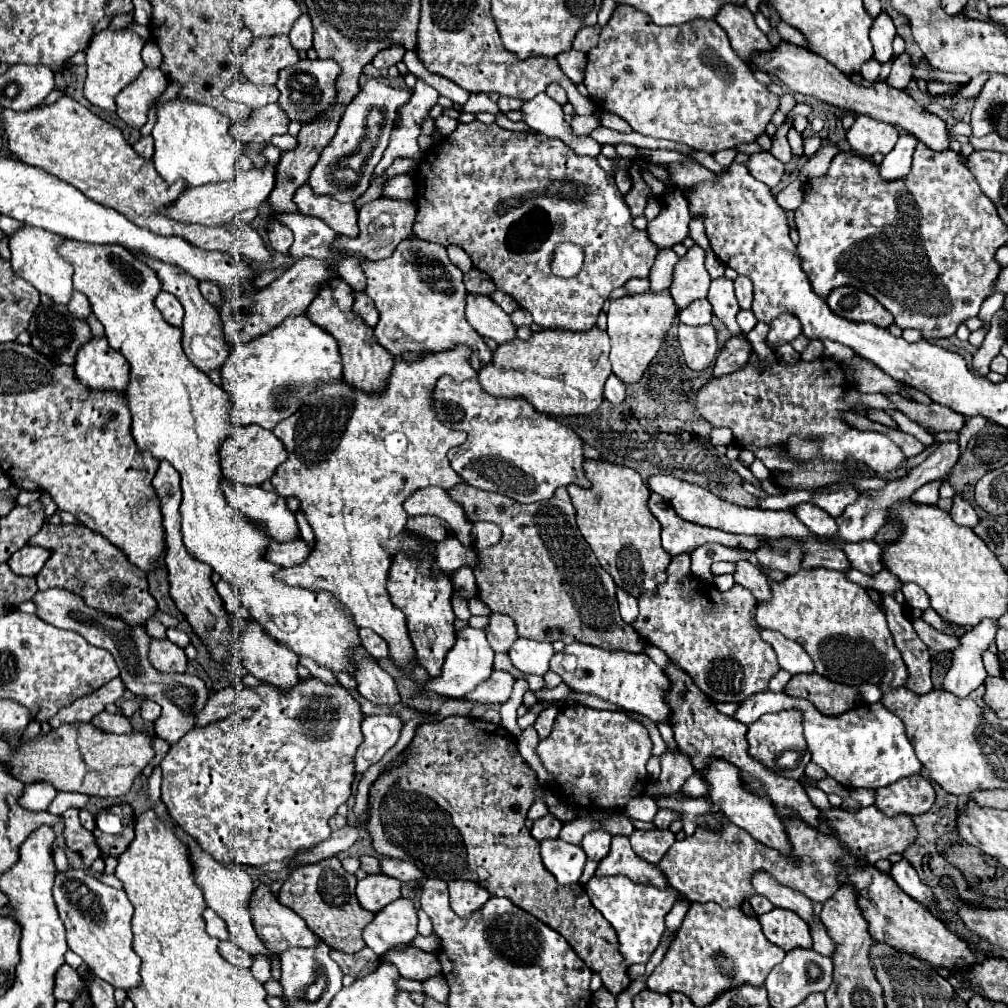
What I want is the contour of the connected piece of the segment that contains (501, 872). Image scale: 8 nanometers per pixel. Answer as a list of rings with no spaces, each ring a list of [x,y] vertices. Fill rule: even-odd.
[[[447,717],[439,723],[427,723],[417,729],[415,739],[409,745],[409,761],[401,769],[381,773],[371,787],[367,833],[373,839],[373,849],[381,855],[413,861],[419,869],[425,869],[427,877],[441,877],[445,881],[469,879],[485,887],[497,897],[511,899],[517,907],[529,911],[533,917],[555,929],[573,947],[579,959],[603,979],[603,987],[619,995],[631,983],[627,975],[629,965],[619,951],[617,933],[609,921],[593,909],[585,889],[581,885],[561,885],[545,869],[539,855],[539,843],[527,833],[525,817],[535,801],[535,789],[539,787],[535,771],[519,755],[513,735],[495,723],[473,717]],[[483,867],[489,877],[477,877],[477,869]]]

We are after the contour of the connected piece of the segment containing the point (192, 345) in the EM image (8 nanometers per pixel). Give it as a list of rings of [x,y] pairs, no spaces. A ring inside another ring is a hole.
[[[131,251],[133,257],[137,257],[139,261],[143,261],[149,269],[155,271],[155,275],[159,277],[161,285],[165,291],[173,293],[183,309],[185,309],[185,317],[183,317],[183,351],[187,355],[187,359],[197,367],[201,369],[203,373],[209,373],[213,369],[221,369],[221,365],[225,363],[225,359],[229,357],[229,345],[225,345],[225,337],[221,337],[221,319],[217,317],[217,309],[213,305],[209,305],[205,301],[205,297],[201,297],[197,285],[199,281],[195,277],[191,277],[189,273],[183,273],[181,267],[173,267],[173,265],[167,265],[163,261],[155,261],[151,257],[145,257],[143,253],[137,253],[137,251]]]

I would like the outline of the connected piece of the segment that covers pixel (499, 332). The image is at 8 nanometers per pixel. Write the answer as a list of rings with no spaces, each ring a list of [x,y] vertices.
[[[467,293],[465,317],[481,337],[491,337],[497,343],[505,343],[517,337],[517,329],[513,327],[509,315],[503,309],[499,309],[497,303],[489,297]]]

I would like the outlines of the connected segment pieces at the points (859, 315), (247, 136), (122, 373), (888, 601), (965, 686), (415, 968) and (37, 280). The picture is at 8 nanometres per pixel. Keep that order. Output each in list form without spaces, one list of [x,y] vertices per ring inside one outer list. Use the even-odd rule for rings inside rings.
[[[849,287],[835,289],[827,297],[827,305],[835,315],[845,317],[847,321],[873,323],[881,329],[887,329],[893,323],[893,315],[885,311],[885,307],[879,301],[873,301],[873,297],[861,293],[859,289],[849,289]]]
[[[277,103],[253,109],[249,119],[243,123],[233,123],[231,125],[231,135],[235,137],[239,149],[243,151],[245,145],[251,143],[269,143],[273,135],[283,135],[287,133],[289,119],[285,113],[281,113],[281,107]]]
[[[91,337],[79,351],[75,359],[75,373],[81,383],[89,385],[91,389],[101,391],[125,391],[125,383],[129,383],[129,363],[121,353],[109,349],[105,337]]]
[[[881,593],[881,605],[893,635],[893,641],[897,649],[903,655],[903,661],[909,669],[909,679],[905,687],[917,695],[925,695],[933,689],[931,683],[931,663],[929,663],[929,649],[927,645],[917,637],[915,629],[911,627],[911,621],[905,617],[903,607],[893,599],[893,595]]]
[[[983,621],[959,639],[961,647],[953,651],[953,663],[945,675],[943,691],[967,697],[985,681],[987,673],[981,663],[981,653],[995,641],[997,629],[999,625],[995,621]]]
[[[405,947],[403,951],[389,951],[381,955],[381,959],[397,967],[403,979],[425,981],[433,975],[441,975],[441,963],[437,961],[437,955],[415,947]]]
[[[21,225],[13,235],[9,235],[9,249],[11,249],[11,265],[13,271],[29,281],[35,289],[41,293],[47,293],[55,303],[69,303],[73,285],[71,285],[71,275],[73,275],[73,265],[63,259],[57,253],[57,247],[65,241],[65,237],[57,233],[49,233],[41,227],[31,227],[31,225]]]

